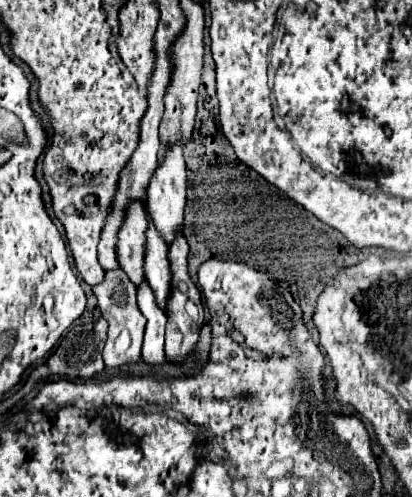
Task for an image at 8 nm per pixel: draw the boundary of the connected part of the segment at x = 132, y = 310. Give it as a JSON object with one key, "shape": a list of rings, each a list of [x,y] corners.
{"shape":[[[112,270],[112,272],[106,272],[106,278],[102,284],[94,286],[94,296],[98,300],[98,308],[100,308],[102,316],[110,324],[106,346],[102,352],[106,368],[122,368],[128,364],[136,364],[140,360],[140,348],[142,348],[146,318],[138,310],[134,284],[128,280],[128,276],[122,270]]]}

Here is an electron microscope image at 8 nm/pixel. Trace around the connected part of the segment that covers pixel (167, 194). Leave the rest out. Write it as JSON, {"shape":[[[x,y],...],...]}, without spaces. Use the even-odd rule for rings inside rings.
{"shape":[[[174,144],[174,148],[168,148],[164,162],[156,168],[154,178],[148,188],[148,204],[150,204],[150,218],[154,224],[158,224],[158,232],[162,232],[162,238],[166,240],[166,246],[170,248],[170,240],[178,236],[184,228],[184,206],[186,206],[186,166],[184,166],[184,148],[182,144]]]}

